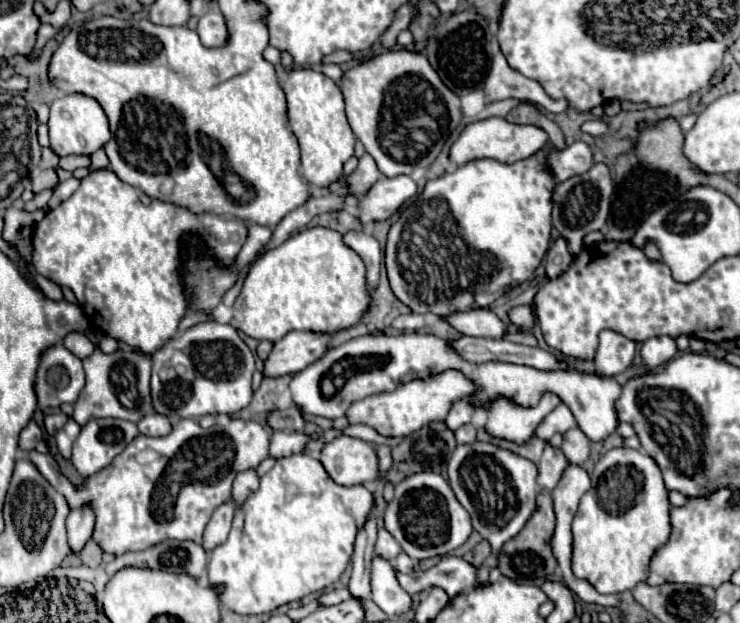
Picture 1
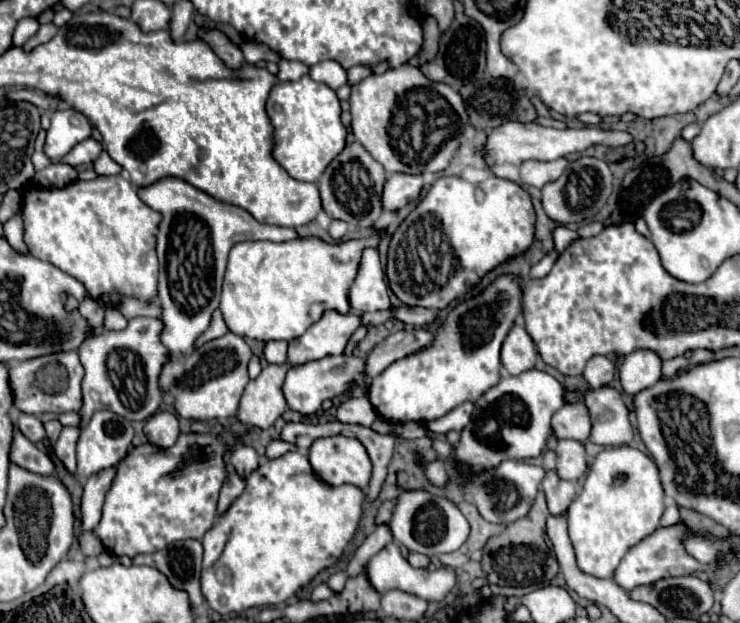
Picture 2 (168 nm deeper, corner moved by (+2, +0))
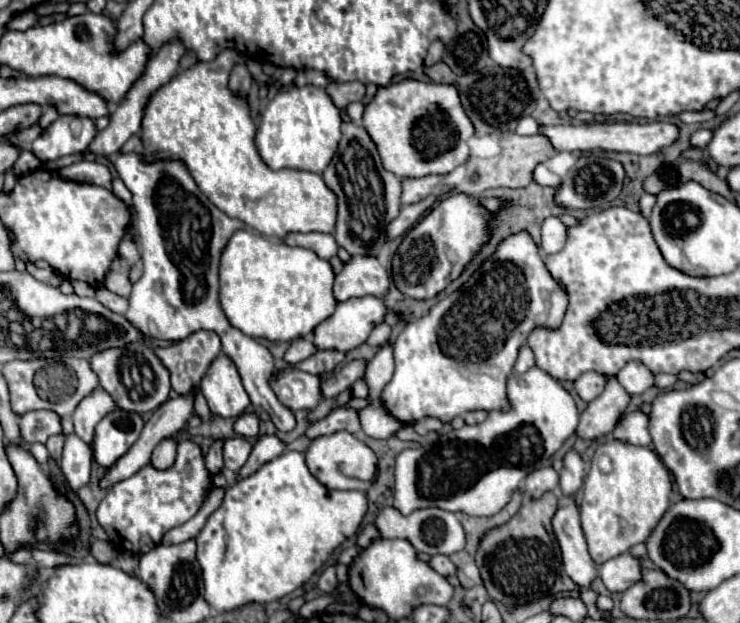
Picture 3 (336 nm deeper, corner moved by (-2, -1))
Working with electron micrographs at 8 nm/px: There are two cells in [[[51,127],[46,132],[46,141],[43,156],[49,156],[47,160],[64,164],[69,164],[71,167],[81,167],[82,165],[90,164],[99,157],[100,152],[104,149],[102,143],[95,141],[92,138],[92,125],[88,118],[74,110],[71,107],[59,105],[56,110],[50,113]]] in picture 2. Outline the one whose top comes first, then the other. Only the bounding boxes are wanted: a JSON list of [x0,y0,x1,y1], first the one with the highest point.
[[43,105,92,162],[60,137,103,167]]

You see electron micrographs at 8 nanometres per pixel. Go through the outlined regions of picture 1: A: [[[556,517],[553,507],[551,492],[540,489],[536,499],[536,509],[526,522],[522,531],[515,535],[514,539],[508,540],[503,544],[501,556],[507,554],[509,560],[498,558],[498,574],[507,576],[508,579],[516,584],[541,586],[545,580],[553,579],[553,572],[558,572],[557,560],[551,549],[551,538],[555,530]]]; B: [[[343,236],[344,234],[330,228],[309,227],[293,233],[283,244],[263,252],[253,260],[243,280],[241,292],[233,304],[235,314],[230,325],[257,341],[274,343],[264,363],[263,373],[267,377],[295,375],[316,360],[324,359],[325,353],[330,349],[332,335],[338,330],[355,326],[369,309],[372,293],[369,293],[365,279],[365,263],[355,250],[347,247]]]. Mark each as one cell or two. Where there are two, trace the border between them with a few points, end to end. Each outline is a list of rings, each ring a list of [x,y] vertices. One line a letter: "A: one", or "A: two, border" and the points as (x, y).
A: one
B: two, border (331, 335), (328, 332), (322, 331), (291, 330), (274, 343)

